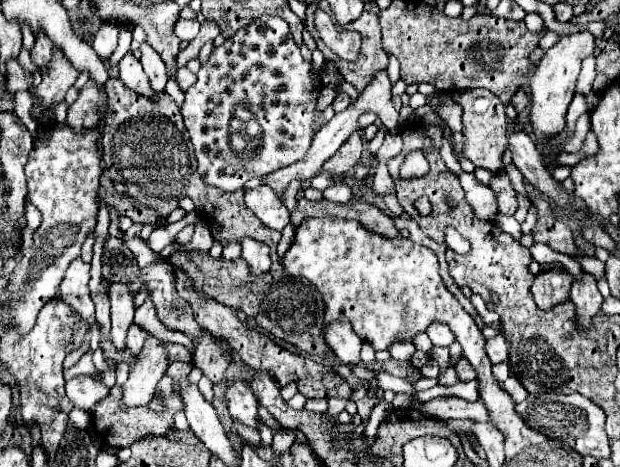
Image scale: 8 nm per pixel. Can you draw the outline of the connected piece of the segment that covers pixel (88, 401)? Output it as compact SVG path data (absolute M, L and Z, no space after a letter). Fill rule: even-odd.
M74 376L66 382L66 396L68 400L82 410L90 410L96 402L100 402L108 394L108 388L98 384L90 376Z

